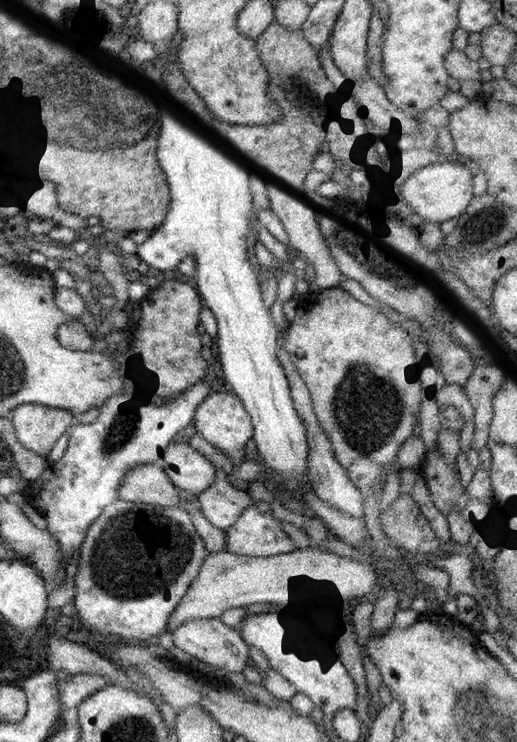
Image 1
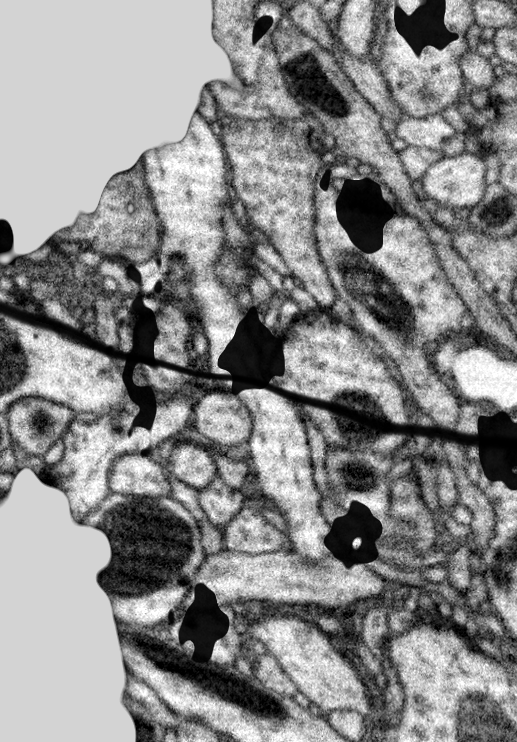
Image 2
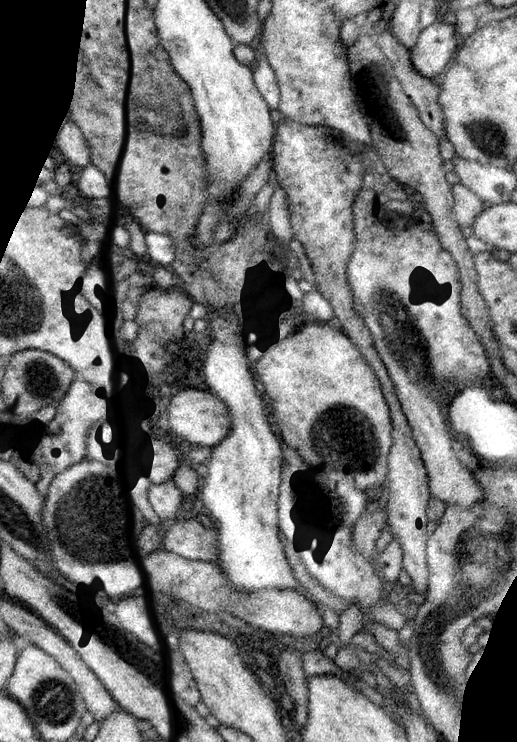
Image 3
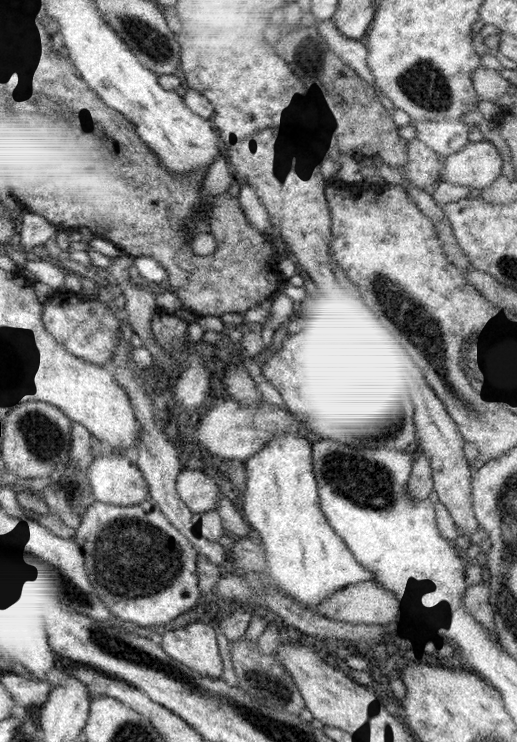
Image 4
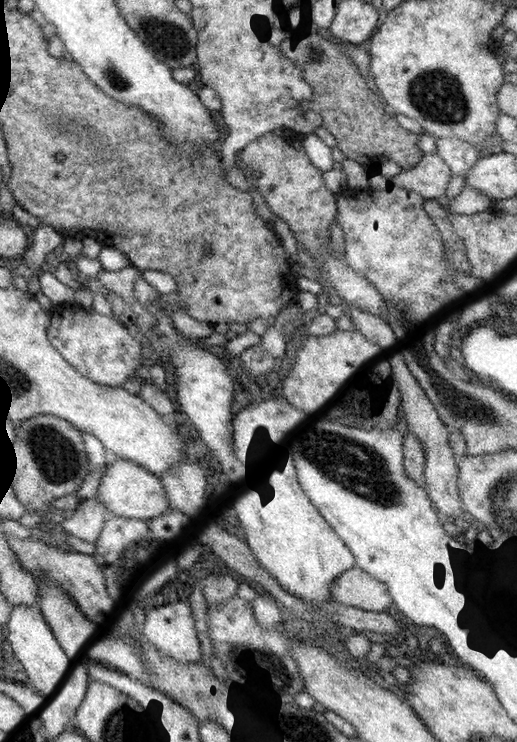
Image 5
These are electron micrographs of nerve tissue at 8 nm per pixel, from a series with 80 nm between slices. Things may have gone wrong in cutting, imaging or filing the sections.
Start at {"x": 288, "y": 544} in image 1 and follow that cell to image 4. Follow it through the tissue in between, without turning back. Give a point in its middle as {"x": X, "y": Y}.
{"x": 247, "y": 555}

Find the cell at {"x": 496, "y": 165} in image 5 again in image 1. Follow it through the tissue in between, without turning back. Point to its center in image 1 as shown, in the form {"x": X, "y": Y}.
{"x": 436, "y": 193}

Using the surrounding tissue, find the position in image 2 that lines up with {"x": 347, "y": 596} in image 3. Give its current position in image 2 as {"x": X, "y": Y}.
{"x": 411, "y": 552}

